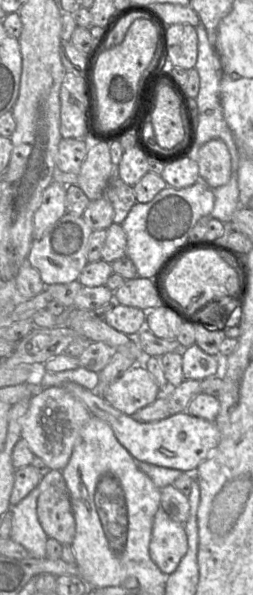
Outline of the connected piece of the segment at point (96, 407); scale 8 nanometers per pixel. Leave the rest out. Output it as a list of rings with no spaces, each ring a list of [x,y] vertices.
[[[73,382],[64,384],[63,388],[80,400],[92,416],[107,422],[121,445],[139,461],[194,474],[198,465],[210,456],[219,444],[220,431],[215,422],[187,412],[171,414],[160,421],[141,422],[115,409],[96,391],[88,390]]]

